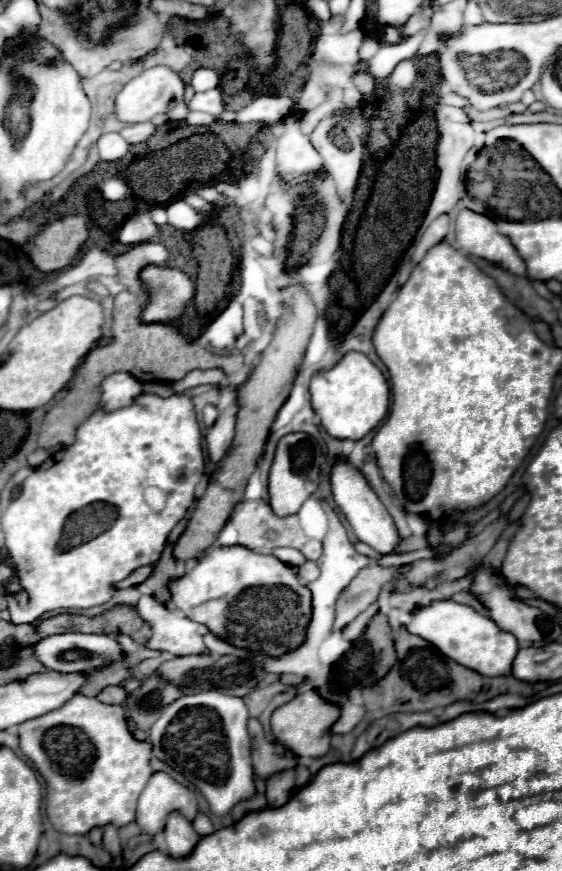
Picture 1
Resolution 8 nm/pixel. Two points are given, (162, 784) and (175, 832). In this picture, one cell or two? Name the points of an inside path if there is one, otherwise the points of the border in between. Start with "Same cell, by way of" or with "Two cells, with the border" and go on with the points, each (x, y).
Two cells, with the border (164, 830), (170, 814), (174, 812), (178, 812), (188, 822), (192, 823)

